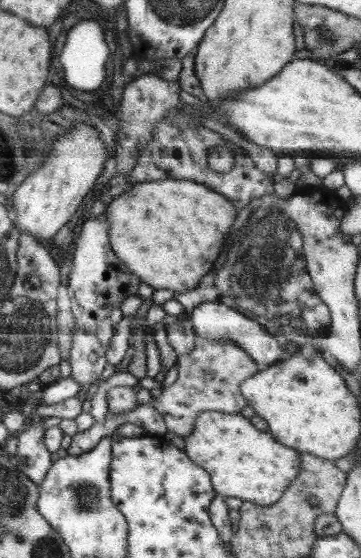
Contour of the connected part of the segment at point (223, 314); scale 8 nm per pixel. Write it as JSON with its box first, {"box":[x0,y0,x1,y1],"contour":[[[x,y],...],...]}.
{"box":[189,301,283,371],"contour":[[[207,301],[197,305],[189,314],[193,330],[197,336],[233,341],[252,356],[252,359],[259,367],[259,371],[268,369],[271,365],[279,363],[282,359],[283,348],[276,344],[275,337],[269,336],[260,323],[240,313],[234,307],[226,306],[222,302]]]}

